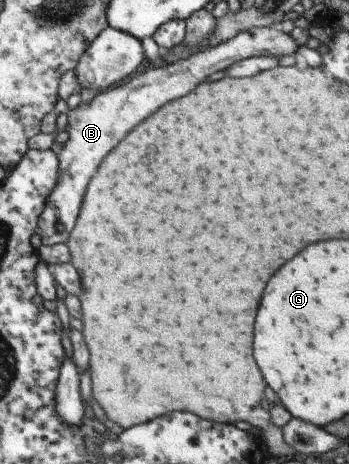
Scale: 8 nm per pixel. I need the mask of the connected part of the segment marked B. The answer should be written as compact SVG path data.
M272 27L250 28L236 34L216 47L199 51L182 61L175 61L165 68L143 69L128 83L106 92L100 92L89 102L80 103L69 112L68 139L58 153L60 177L58 185L51 193L45 210L41 214L38 235L42 245L67 243L72 235L87 186L93 180L93 174L99 170L105 156L119 146L119 142L143 120L155 114L165 102L175 100L193 90L199 83L205 82L209 74L225 70L234 62L249 58L269 55L270 57L291 56L299 46L289 33Z

